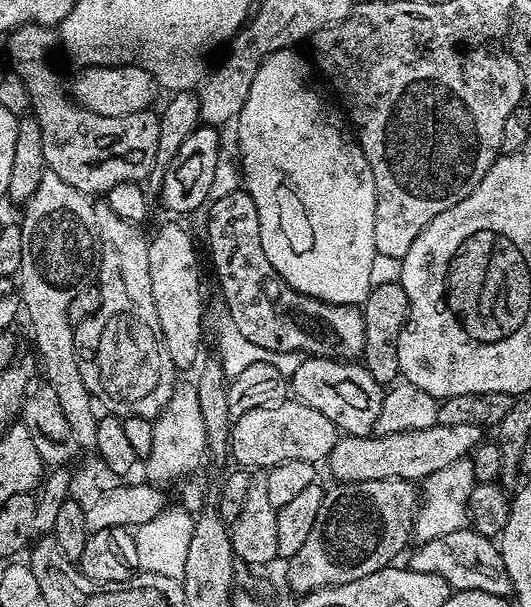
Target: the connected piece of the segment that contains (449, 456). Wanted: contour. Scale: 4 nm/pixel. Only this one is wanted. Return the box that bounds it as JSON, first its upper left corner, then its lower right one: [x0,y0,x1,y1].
[327,423,482,484]

